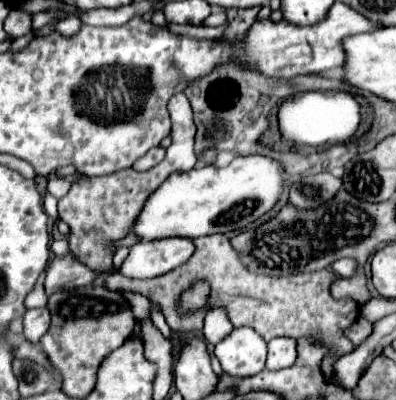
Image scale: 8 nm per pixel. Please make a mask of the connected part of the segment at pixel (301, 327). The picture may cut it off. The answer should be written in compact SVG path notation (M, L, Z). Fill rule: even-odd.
M210 234L204 238L196 238L194 246L196 246L196 250L194 250L192 258L186 264L178 266L176 270L172 270L164 276L156 276L150 280L132 280L132 278L122 276L120 272L112 272L106 276L104 286L114 292L134 292L134 294L146 296L166 316L166 322L172 328L172 332L200 330L204 314L214 306L222 306L228 310L228 316L230 316L234 328L250 326L264 340L272 340L278 336L286 336L286 338L294 338L294 340L312 338L322 346L332 346L330 354L322 360L322 376L326 378L328 384L336 382L334 380L336 358L342 358L344 354L354 350L354 344L342 334L342 330L350 328L358 320L360 306L350 298L334 300L330 296L330 284L334 280L332 270L304 272L304 274L296 274L296 276L278 276L278 278L266 276L266 274L250 274L248 268L240 262L240 256L236 254L236 250L232 250L228 236ZM200 278L208 280L212 286L208 310L188 314L188 318L180 318L180 314L176 312L176 298L178 298L176 294L180 294L182 290L186 290Z

